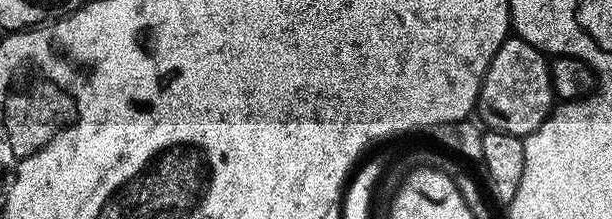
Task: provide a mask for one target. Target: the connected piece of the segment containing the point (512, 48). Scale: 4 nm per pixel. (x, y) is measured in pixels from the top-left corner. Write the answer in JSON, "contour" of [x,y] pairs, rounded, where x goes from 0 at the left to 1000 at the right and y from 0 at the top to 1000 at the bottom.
{"contour":[[[848,169],[825,178],[797,283],[784,438],[778,447],[778,507],[792,562],[789,575],[801,598],[855,626],[877,598],[904,502],[902,333],[891,237]]]}

